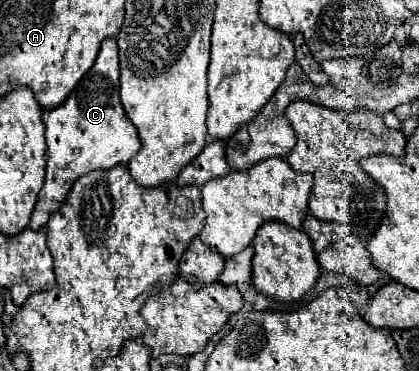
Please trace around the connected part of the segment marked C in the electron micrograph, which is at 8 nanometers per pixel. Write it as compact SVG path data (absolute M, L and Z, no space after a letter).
M106 38L94 66L78 82L72 94L58 108L42 114L42 122L46 126L48 166L46 182L38 194L38 204L30 220L32 230L46 226L50 214L60 210L60 204L64 204L66 194L80 176L92 170L110 170L118 164L126 166L140 150L138 132L124 114L118 88L118 46L116 38Z

